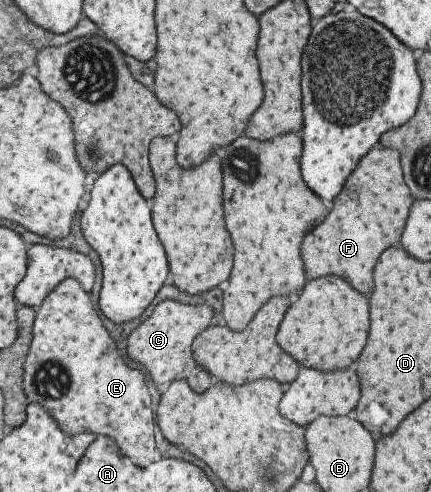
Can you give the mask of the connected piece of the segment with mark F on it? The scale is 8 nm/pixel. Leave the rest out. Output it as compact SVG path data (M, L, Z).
M369 149L369 153L365 157L359 159L357 167L349 173L345 187L339 191L339 195L333 199L333 207L329 211L329 215L315 225L301 241L301 259L305 265L305 279L315 279L315 277L323 277L323 275L339 275L341 279L345 279L353 289L361 291L361 293L371 293L371 271L373 265L379 257L379 253L385 247L391 247L397 243L397 239L401 237L401 229L405 223L405 215L407 209L411 207L411 194L407 191L405 181L401 179L401 169L399 169L399 153L393 149Z

